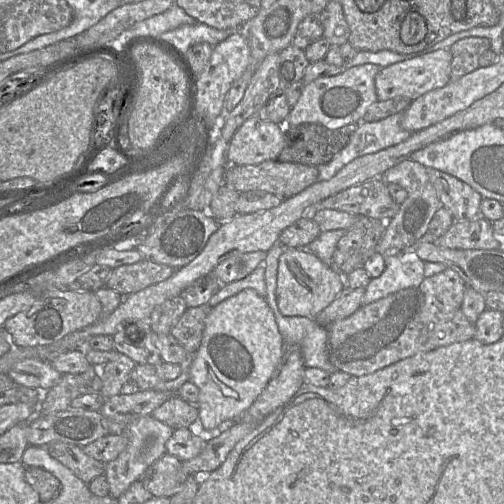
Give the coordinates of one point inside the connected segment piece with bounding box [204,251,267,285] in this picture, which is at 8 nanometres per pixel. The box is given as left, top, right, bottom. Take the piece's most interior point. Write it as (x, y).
(237, 266)

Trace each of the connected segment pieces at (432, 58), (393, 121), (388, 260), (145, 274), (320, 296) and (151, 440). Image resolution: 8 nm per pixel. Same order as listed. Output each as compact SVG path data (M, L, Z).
M441 49L421 57L404 60L381 68L375 77L377 101L392 98L415 100L429 91L445 86L452 80L451 62L452 55L450 50Z
M403 112L375 122L361 121L349 143L328 163L317 166L319 180L333 178L344 166L361 156L397 145L412 134L401 126Z
M413 251L385 256L384 272L365 288L363 305L368 305L408 288L418 288L425 278L424 262Z
M142 259L134 264L122 265L112 269L105 287L122 296L128 296L168 279L175 270L169 265Z
M286 248L278 261L276 302L282 315L316 318L346 287L344 276L311 252Z
M151 415L142 416L131 422L126 429L127 447L119 456L105 464L105 477L109 484L109 495L117 500L130 485L141 480L146 470L166 454L166 442L172 436L174 429L155 419Z

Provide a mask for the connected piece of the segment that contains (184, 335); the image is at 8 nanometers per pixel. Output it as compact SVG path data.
M208 304L187 308L171 329L170 334L189 354L195 354L198 350L205 327L205 319L212 308Z

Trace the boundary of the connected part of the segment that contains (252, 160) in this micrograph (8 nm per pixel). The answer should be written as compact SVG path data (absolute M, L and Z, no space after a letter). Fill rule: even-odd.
M252 116L230 140L226 152L227 165L256 165L277 160L284 146L283 125Z

